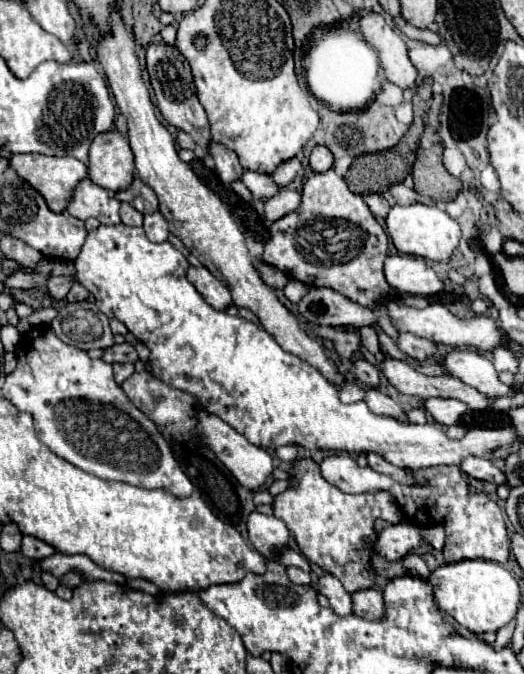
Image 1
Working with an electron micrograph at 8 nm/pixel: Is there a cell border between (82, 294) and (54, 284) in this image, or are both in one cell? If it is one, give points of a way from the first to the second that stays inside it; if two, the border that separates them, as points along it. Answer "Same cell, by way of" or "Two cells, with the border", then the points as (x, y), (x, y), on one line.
Two cells, with the border (65, 302), (68, 292), (70, 291), (70, 288), (72, 288), (72, 286), (77, 281)

